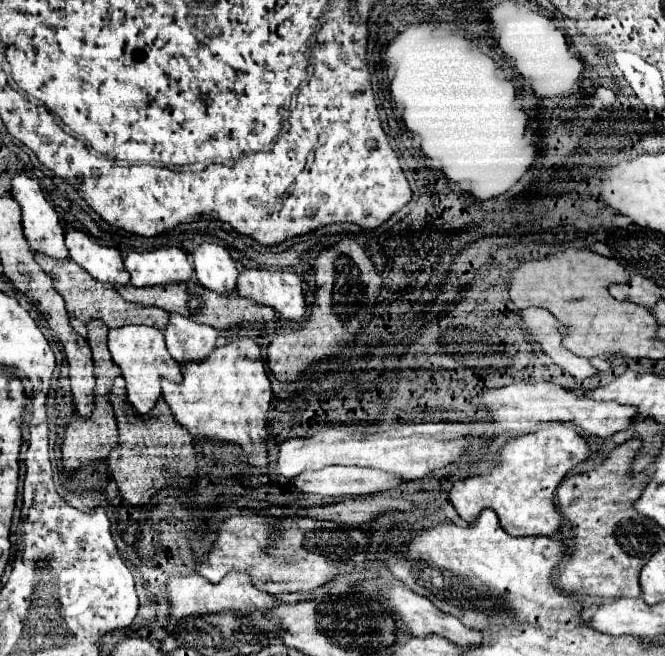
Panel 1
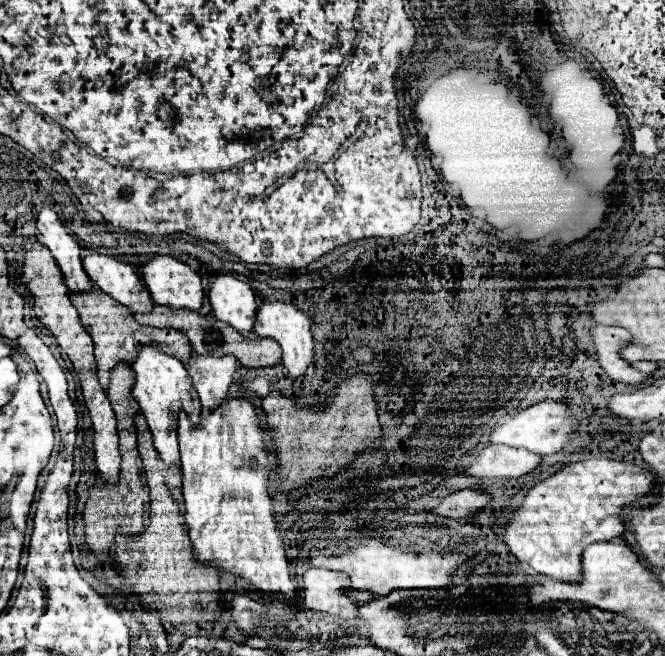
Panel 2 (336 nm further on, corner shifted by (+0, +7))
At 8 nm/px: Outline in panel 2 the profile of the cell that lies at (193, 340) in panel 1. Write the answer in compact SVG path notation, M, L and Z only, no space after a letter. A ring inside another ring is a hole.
M193 353L185 363L185 369L193 379L201 407L209 411L213 409L213 405L219 405L227 397L233 373L237 369L237 359L233 355L223 355L217 359L211 355Z

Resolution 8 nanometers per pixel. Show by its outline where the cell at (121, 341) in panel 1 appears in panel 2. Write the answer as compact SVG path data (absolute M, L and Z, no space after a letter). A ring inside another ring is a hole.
M143 345L137 353L137 359L131 363L131 369L135 371L135 385L133 385L133 397L137 399L141 413L147 419L147 425L153 433L155 449L159 451L161 459L165 463L179 463L179 451L177 451L177 415L183 409L189 413L189 417L199 423L201 405L197 399L197 393L191 385L191 379L187 371L183 369L183 363L179 363L175 357L161 353L153 345Z

